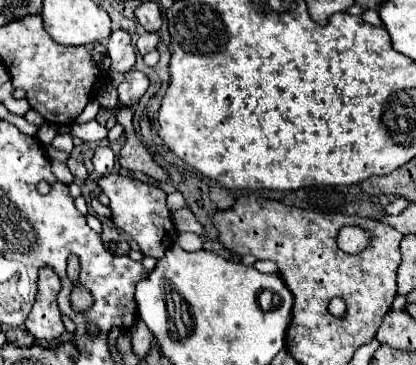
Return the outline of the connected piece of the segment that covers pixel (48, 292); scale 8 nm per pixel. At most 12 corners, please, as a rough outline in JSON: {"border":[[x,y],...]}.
{"border":[[44,267],[38,279],[36,303],[26,319],[38,341],[64,333],[58,275]]}

